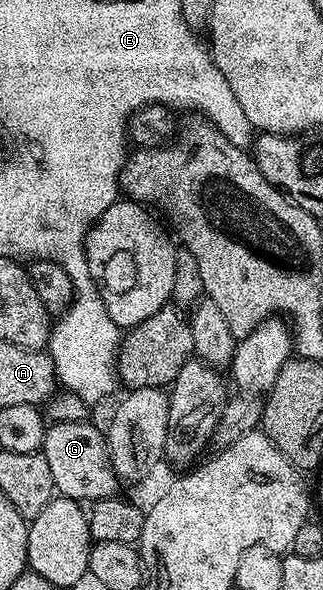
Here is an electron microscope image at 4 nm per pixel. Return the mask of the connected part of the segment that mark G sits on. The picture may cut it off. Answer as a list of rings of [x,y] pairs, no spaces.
[[[59,421],[50,424],[45,430],[43,452],[51,467],[54,490],[60,496],[69,497],[72,501],[92,503],[104,497],[114,496],[118,492],[119,478],[113,472],[113,465],[109,462],[109,446],[105,443],[105,433],[97,430],[93,423],[89,421]]]

